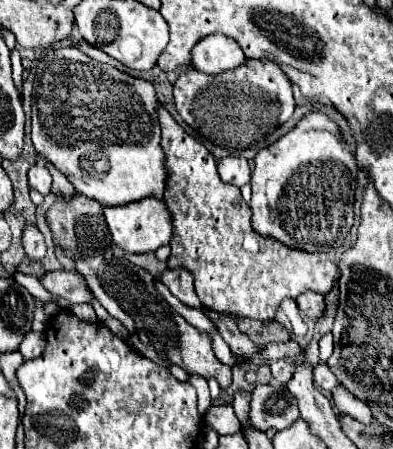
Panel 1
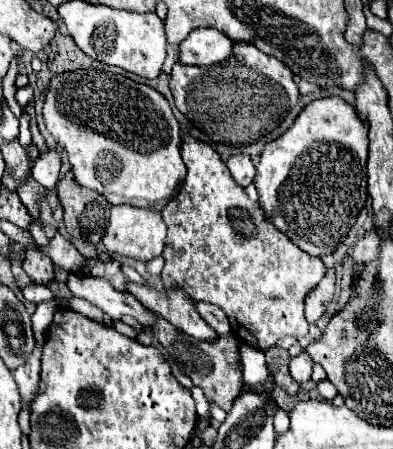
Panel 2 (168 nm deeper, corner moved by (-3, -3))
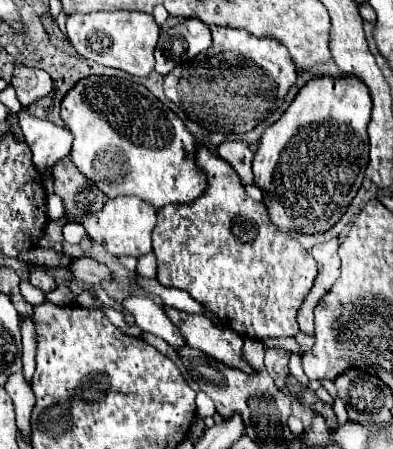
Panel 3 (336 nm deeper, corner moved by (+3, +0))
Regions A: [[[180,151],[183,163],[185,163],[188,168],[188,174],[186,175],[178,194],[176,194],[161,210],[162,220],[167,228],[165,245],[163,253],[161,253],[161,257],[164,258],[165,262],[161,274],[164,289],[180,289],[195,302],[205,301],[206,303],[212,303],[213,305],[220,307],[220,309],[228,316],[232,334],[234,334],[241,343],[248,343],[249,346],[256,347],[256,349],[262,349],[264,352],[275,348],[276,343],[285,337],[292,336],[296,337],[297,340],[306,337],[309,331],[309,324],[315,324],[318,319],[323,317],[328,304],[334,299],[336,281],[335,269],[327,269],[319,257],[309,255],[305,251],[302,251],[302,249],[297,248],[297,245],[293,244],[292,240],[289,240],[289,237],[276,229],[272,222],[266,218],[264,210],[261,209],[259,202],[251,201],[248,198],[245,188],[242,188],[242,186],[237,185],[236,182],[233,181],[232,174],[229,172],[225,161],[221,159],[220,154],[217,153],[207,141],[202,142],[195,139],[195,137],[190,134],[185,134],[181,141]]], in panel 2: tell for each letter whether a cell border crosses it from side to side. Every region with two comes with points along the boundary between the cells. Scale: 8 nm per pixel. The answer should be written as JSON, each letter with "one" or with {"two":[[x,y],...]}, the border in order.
{"A":{"two":[[327,269],[322,278],[304,297],[304,318],[308,324]]}}

